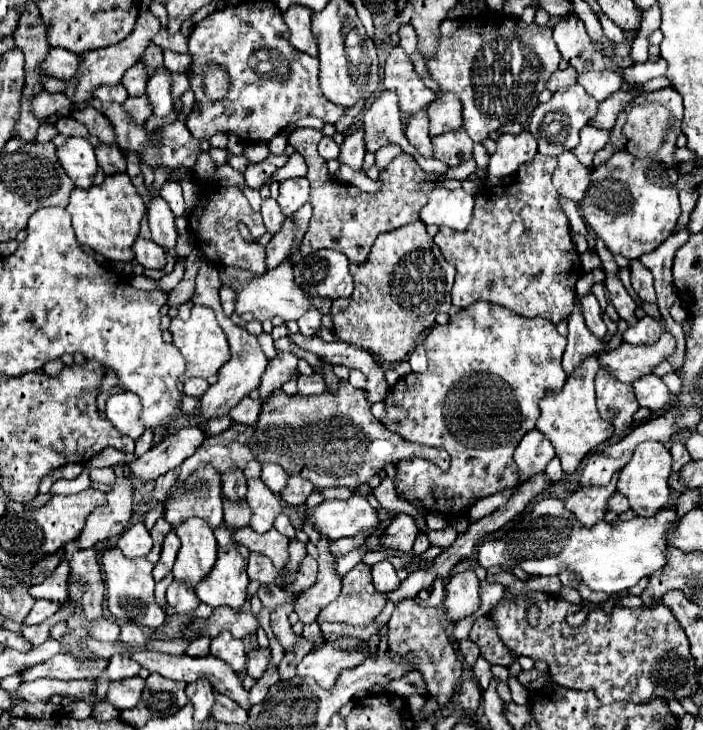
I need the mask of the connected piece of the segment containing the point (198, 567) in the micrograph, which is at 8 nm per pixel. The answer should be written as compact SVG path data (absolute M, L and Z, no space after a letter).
M200 518L184 520L184 524L178 524L174 530L182 540L182 548L172 570L174 580L190 582L194 586L212 570L216 562L214 532Z

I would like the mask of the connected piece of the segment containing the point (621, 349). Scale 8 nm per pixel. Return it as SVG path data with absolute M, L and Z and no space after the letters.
M662 332L660 340L652 346L634 346L622 342L618 348L610 352L602 352L598 356L600 366L606 372L612 372L620 382L634 382L640 376L650 374L654 366L666 360L674 352L674 338L668 332Z

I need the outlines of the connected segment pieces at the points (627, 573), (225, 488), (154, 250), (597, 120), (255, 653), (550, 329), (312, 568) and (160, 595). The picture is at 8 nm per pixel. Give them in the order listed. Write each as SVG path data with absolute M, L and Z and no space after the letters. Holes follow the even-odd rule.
M546 496L546 498L542 498L540 502L536 502L530 510L526 510L524 512L524 516L520 516L516 522L514 522L514 526L504 534L504 538L500 538L500 540L486 540L486 542L482 542L480 544L480 548L478 548L478 562L480 562L480 566L482 568L492 568L492 566L502 566L502 568L512 568L512 566L522 566L530 576L558 576L562 570L572 570L572 572L576 572L576 574L580 574L582 576L582 582L586 584L586 586L590 586L592 590L596 590L596 592L606 592L606 594L618 594L620 590L626 590L626 588L632 588L640 578L644 578L644 576L652 576L656 570L660 570L660 568L664 568L664 564L666 564L666 556L664 554L660 554L658 556L658 546L666 546L666 550L668 550L668 542L666 542L666 532L668 530L674 530L676 528L676 524L680 522L680 516L676 514L676 502L672 502L672 504L668 504L666 508L662 508L660 512L656 512L656 516L652 516L652 518L632 518L632 520L628 520L628 522L606 522L606 520L600 520L598 524L594 524L592 528L584 528L584 526L580 526L578 524L578 520L564 508L564 502L562 500L558 500L558 498L552 498L552 496Z
M232 468L232 472L226 472L222 476L222 498L224 496L228 496L228 500L246 498L246 476L240 468Z
M138 238L136 244L134 244L134 252L136 252L136 260L144 268L162 270L166 266L166 254L164 254L164 250L158 244L154 244L152 240Z
M622 76L622 86L618 92L614 92L610 98L606 98L604 102L600 102L600 108L598 108L598 114L592 118L592 126L594 128L604 128L604 130L610 130L616 122L616 116L640 94L638 92L640 84L630 84L624 80Z
M254 648L254 650L248 652L246 672L254 678L260 678L264 674L268 662L270 662L270 650L268 648Z
M476 302L450 316L448 324L436 324L424 338L424 348L428 356L428 370L406 374L388 388L388 394L382 400L386 408L382 422L388 430L410 442L438 446L452 456L452 464L445 472L423 458L413 457L400 461L396 465L394 486L398 498L406 502L418 502L424 510L438 512L446 520L454 520L466 516L476 500L516 486L520 472L516 472L516 462L512 458L514 448L526 432L534 430L536 418L540 416L538 402L544 398L546 388L558 392L566 382L566 372L560 366L566 338L562 338L556 326L542 316L524 318L504 306ZM418 404L432 404L432 408L438 408L418 408Z
M304 556L304 560L300 562L300 568L298 568L298 574L296 574L296 580L286 586L284 590L286 592L294 592L294 594L300 594L304 590L308 590L314 582L316 582L316 574L318 574L318 564L312 556Z
M168 574L164 580L160 580L160 582L156 584L156 600L162 604L162 608L166 613L166 588L168 588L170 584L172 584L172 574Z

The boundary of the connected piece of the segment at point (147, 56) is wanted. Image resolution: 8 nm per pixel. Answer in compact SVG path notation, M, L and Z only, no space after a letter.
M148 44L148 50L144 50L144 56L140 56L140 60L146 66L146 76L150 78L152 72L158 72L162 66L162 48L156 44Z

